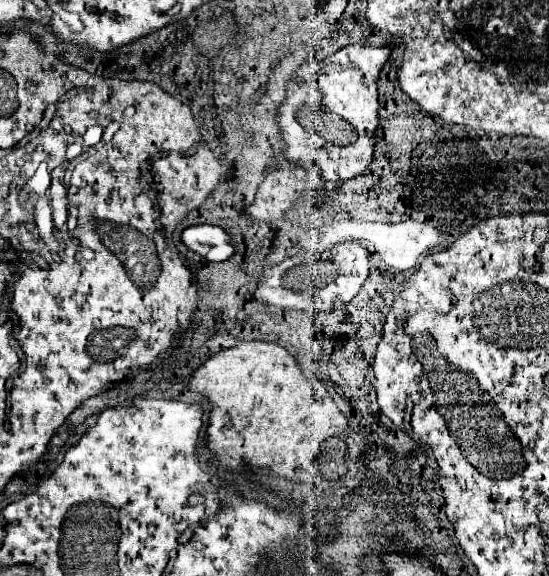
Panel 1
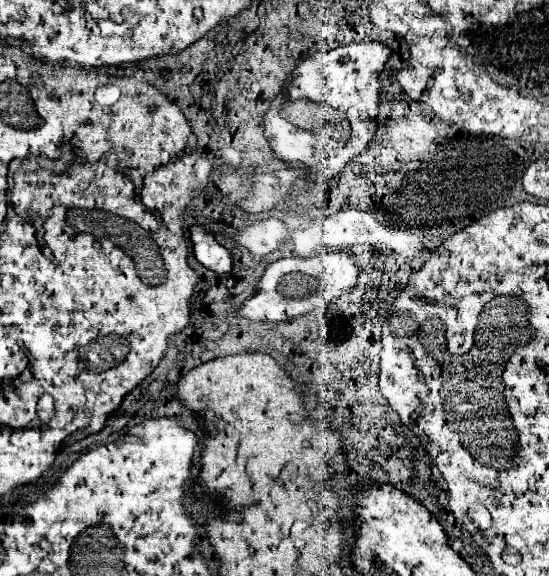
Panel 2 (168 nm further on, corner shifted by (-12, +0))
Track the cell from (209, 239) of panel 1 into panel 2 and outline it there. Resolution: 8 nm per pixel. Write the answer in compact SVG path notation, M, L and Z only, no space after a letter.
M204 226L190 228L190 240L194 248L194 256L200 264L214 272L230 272L232 270L232 256L230 252L216 242L214 234L208 232Z

